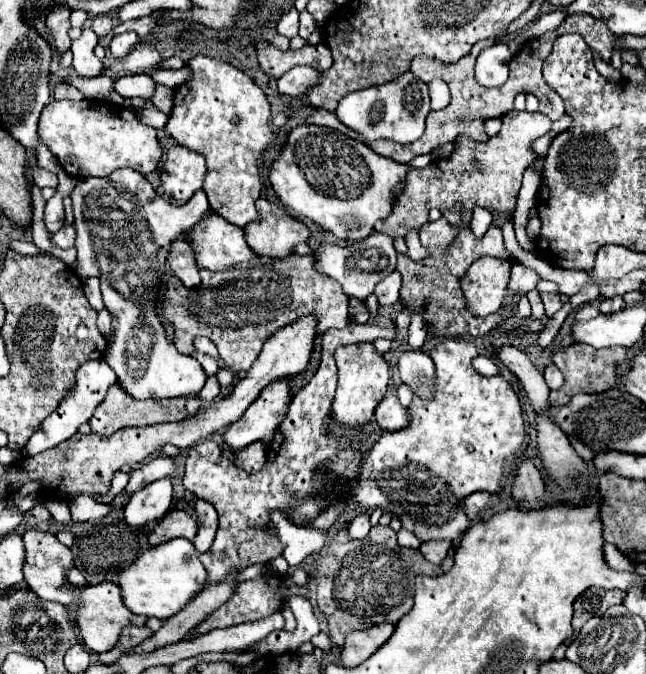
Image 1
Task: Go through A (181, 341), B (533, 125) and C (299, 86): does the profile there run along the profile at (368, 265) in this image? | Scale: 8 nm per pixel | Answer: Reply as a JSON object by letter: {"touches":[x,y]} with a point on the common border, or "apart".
{"A":{"touches":[331,277]},"B":{"touches":[384,233]},"C":"apart"}

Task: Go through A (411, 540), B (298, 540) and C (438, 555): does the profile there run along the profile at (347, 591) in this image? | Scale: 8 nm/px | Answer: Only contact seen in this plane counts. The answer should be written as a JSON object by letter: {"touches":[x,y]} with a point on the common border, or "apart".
{"A":{"touches":[403,546]},"B":{"touches":[325,545]},"C":{"touches":[427,559]}}

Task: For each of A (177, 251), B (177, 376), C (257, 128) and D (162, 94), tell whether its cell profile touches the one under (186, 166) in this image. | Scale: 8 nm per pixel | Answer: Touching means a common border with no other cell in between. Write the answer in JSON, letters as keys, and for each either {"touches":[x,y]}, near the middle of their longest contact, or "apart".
{"A":"apart","B":{"touches":[191,197]},"C":{"touches":[200,155]},"D":"apart"}

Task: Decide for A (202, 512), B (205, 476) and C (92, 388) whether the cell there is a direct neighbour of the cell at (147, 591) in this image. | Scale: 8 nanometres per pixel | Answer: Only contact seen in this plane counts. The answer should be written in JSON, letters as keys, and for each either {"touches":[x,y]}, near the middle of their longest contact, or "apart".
{"A":{"touches":[195,547]},"B":{"touches":[204,566]},"C":"apart"}

